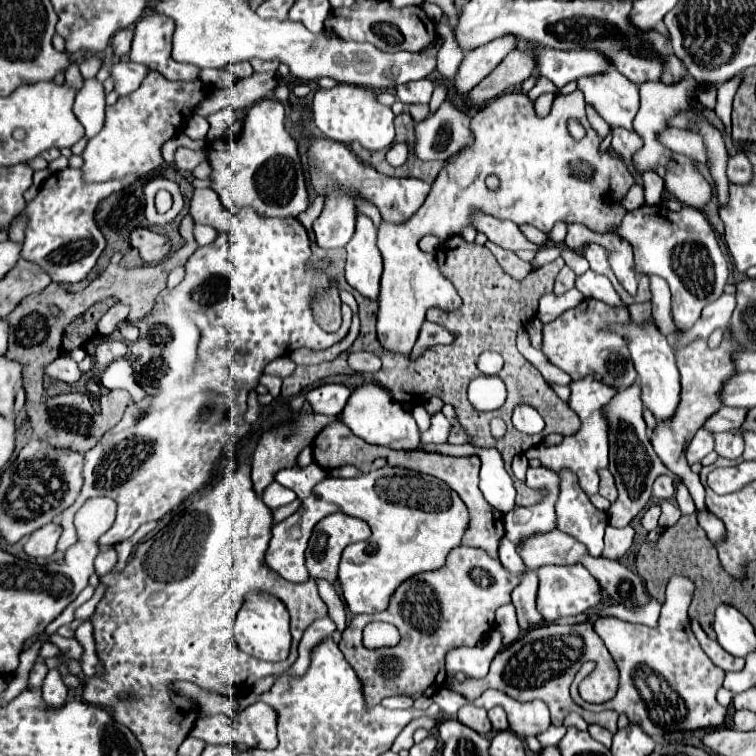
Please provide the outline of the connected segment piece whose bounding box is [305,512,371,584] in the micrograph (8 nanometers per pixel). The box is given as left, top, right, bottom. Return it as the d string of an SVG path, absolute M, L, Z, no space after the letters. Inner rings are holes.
M341 512L323 518L323 520L313 528L313 534L311 534L311 538L309 538L309 548L307 548L307 554L305 554L309 576L311 576L311 578L323 578L323 580L327 580L329 584L335 584L335 582L337 582L337 568L339 568L341 552L343 552L349 544L367 540L369 536L371 536L371 530L369 530L367 522L363 522L363 520L359 520L359 518L353 518L353 516L347 516L347 514L341 514Z

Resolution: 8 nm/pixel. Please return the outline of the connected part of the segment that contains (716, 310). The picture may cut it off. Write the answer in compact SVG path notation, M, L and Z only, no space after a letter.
M735 294L721 296L719 300L715 300L713 304L709 304L703 310L699 322L691 330L683 332L681 344L691 342L691 338L709 338L709 334L715 328L725 328L729 324L729 318L731 318L733 310L735 310Z

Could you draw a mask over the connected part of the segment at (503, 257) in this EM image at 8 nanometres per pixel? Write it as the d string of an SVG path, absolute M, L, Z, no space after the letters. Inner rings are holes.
M487 242L485 246L493 252L493 256L495 256L495 258L497 258L497 262L499 262L499 266L501 266L509 276L513 276L513 278L521 280L521 278L525 278L525 276L533 270L533 268L531 268L531 264L523 262L515 252L503 250L503 248L499 248L499 246L497 246L497 244L493 244L493 242Z

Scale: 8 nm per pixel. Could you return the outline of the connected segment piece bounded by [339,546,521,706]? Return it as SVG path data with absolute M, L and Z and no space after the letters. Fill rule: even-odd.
M459 546L459 550L451 552L443 570L423 572L403 582L389 610L373 616L353 616L343 632L339 650L361 678L367 704L375 706L387 696L433 696L445 684L445 652L461 644L479 646L483 636L495 628L495 610L511 602L511 592L519 582L517 576L507 572L485 550ZM475 568L487 572L487 582L477 584L471 578ZM373 620L395 624L401 632L401 642L395 648L367 650L361 644L361 632Z

